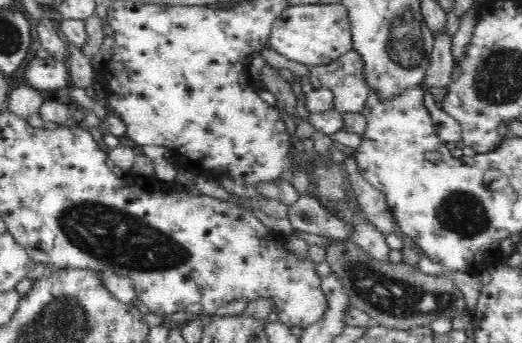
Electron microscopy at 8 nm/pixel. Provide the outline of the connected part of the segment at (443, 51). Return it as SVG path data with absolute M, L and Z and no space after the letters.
M444 29L440 35L436 35L435 37L423 84L428 86L428 88L449 88L452 83L450 77L454 66L452 39L448 35L447 29Z

